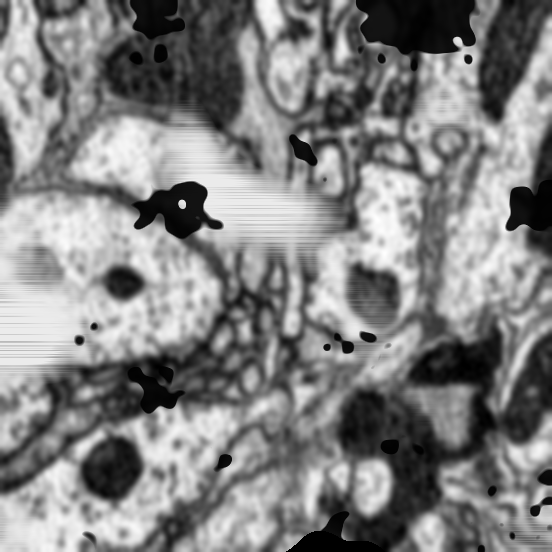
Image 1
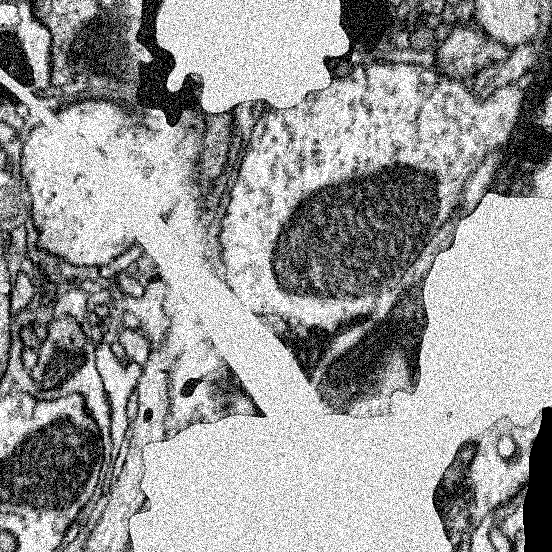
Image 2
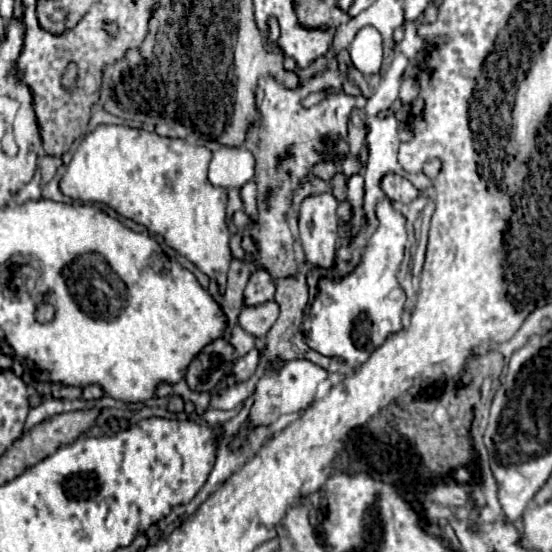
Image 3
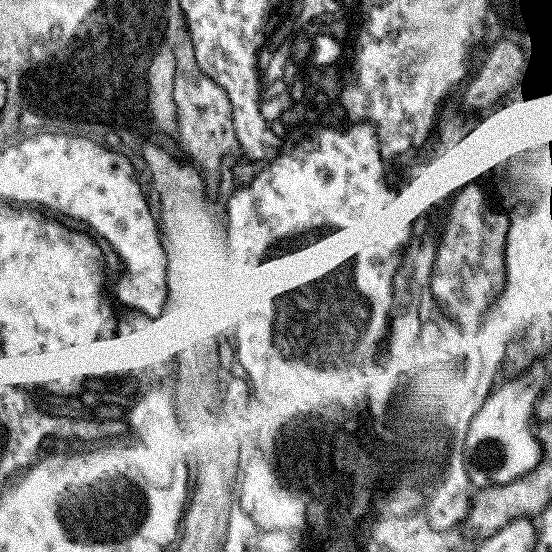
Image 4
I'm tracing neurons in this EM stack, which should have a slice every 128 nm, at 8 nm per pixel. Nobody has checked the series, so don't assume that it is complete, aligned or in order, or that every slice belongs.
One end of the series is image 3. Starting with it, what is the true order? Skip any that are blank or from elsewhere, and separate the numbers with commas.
3, 1, 4, 2

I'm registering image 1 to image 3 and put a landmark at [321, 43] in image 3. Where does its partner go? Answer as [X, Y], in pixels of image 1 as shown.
[324, 20]

